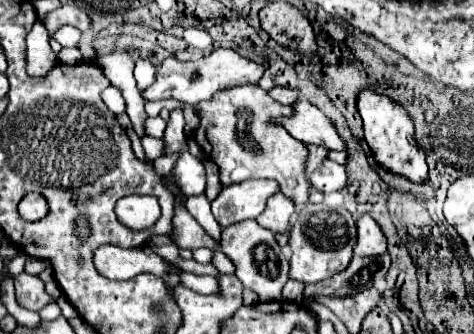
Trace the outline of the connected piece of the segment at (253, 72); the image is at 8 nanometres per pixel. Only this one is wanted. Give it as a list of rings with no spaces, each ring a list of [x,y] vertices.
[[[218,48],[194,62],[180,62],[176,58],[166,58],[160,64],[154,84],[150,88],[146,88],[142,92],[142,96],[148,102],[174,98],[174,100],[196,106],[198,102],[212,98],[212,94],[218,90],[226,90],[226,88],[234,88],[234,86],[242,86],[242,84],[256,84],[262,78],[262,74],[264,74],[264,68],[260,64],[242,58],[240,54],[236,54],[230,48]]]

